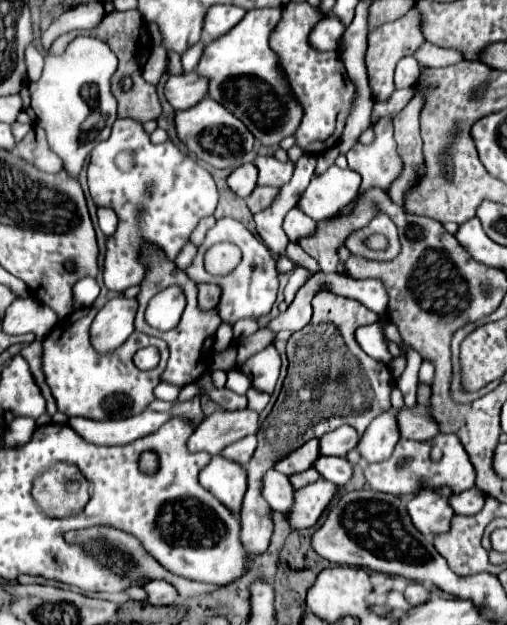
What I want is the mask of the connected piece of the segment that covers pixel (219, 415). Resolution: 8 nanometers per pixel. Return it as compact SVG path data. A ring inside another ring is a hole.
M252 409L238 411L214 411L188 439L190 451L206 451L218 455L226 445L244 439L246 435L258 433L258 413Z

